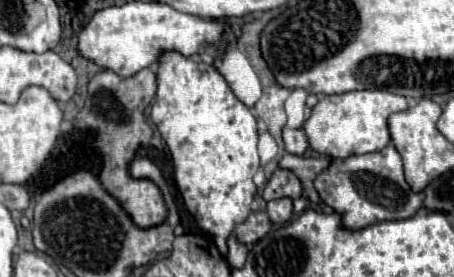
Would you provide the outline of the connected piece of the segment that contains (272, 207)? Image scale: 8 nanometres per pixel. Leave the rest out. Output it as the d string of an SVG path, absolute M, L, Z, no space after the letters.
M287 196L271 200L267 204L267 214L269 214L271 222L277 222L277 224L289 222L289 218L293 216L293 200L287 198Z

